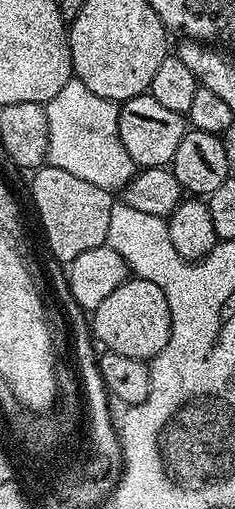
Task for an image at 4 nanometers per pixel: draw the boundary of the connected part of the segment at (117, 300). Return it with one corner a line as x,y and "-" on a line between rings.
137,277
127,278
92,312
95,340
105,350
124,353
124,357
153,359
160,349
164,349
164,345
168,345
171,329
172,313
168,309
168,297
164,297
164,292
157,285
152,285
152,281

